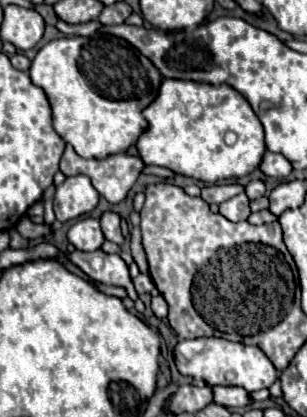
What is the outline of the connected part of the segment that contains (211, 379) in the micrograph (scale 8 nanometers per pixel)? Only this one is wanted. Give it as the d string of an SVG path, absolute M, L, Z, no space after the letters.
M224 338L180 340L174 348L174 360L180 374L196 380L204 380L208 386L242 386L248 392L254 392L254 390L270 388L278 378L278 370L260 348L236 344Z

